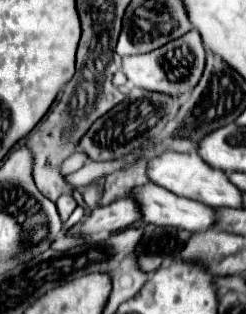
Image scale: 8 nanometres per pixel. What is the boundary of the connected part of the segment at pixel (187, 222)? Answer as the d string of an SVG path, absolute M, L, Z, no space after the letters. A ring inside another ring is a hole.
M155 183L137 187L133 195L141 205L143 221L155 227L177 227L189 233L199 233L211 229L217 221L213 207L173 195Z

